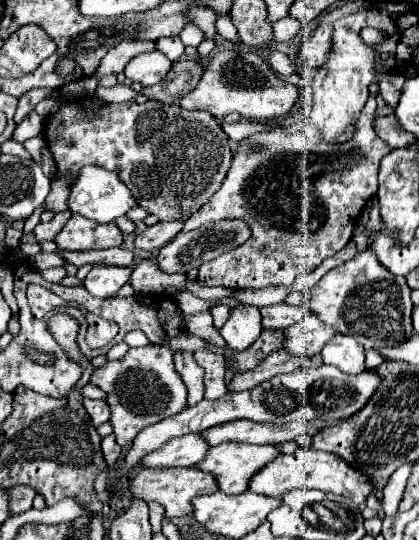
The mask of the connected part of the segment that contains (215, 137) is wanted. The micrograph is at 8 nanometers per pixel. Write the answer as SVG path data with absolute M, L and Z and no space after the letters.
M79 101L65 103L59 113L51 115L45 123L45 141L51 147L51 153L57 161L57 175L71 169L73 179L77 177L83 165L99 165L107 171L115 169L119 179L129 187L135 201L159 221L175 221L183 215L199 211L209 199L219 191L223 179L227 177L233 153L229 147L229 137L217 125L211 113L207 111L187 111L179 105L165 105L159 101L147 101L137 105L135 101L127 103L109 103L103 105L95 117L85 119Z

